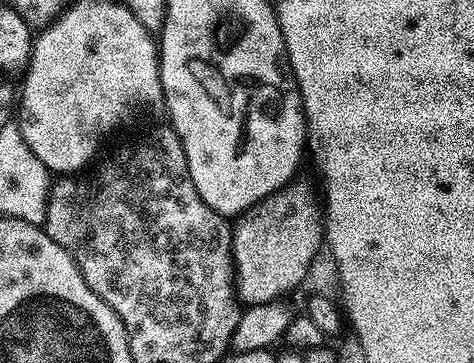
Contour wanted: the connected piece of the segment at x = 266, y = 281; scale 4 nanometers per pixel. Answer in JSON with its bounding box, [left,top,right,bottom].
[232,178,324,304]

